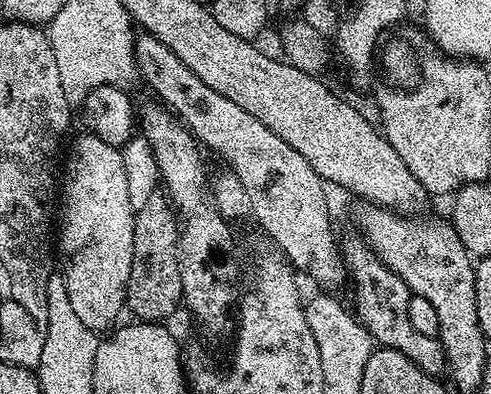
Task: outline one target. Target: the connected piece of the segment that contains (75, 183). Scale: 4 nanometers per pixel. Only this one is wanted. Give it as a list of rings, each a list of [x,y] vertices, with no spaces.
[[[92,132],[75,139],[69,159],[63,162],[59,194],[59,266],[65,275],[71,309],[87,328],[108,331],[118,321],[121,310],[123,314],[126,309],[125,293],[135,240],[135,212],[127,192],[127,168],[121,150],[107,144],[107,140],[99,140]]]

